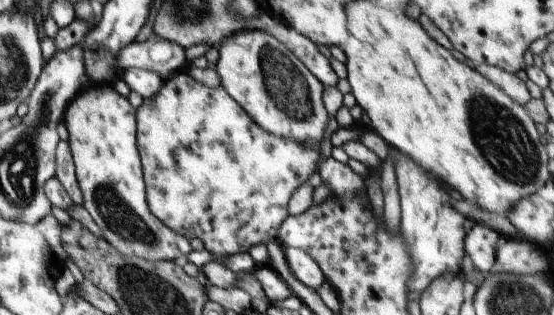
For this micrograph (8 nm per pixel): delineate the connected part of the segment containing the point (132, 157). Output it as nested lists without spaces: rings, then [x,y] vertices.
[[[112,84],[93,86],[79,93],[65,111],[68,143],[82,192],[82,204],[101,229],[103,239],[118,253],[147,261],[185,259],[192,245],[151,213],[136,136],[136,109]]]

